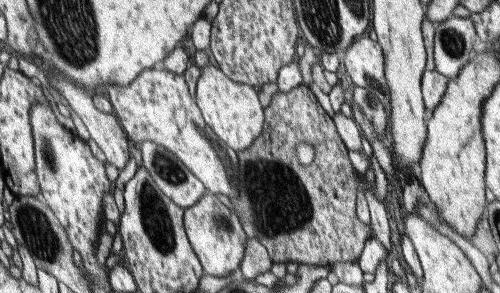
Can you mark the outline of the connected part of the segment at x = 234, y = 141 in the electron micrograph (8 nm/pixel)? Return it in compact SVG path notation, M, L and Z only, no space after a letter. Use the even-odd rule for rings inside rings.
M206 64L200 68L200 78L196 80L194 96L198 100L202 116L206 118L206 124L210 124L210 128L214 128L220 140L226 142L232 150L244 150L260 136L266 116L262 116L262 106L258 104L256 92L248 84L234 82L220 68Z

